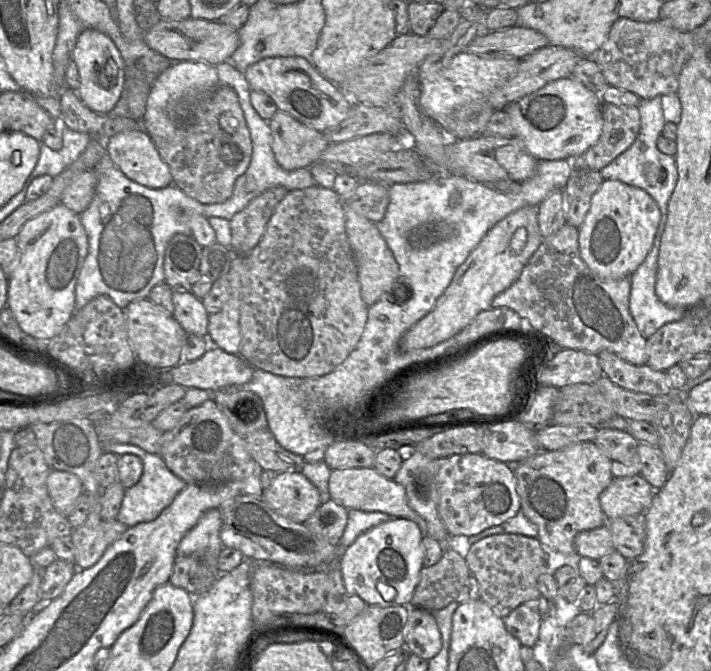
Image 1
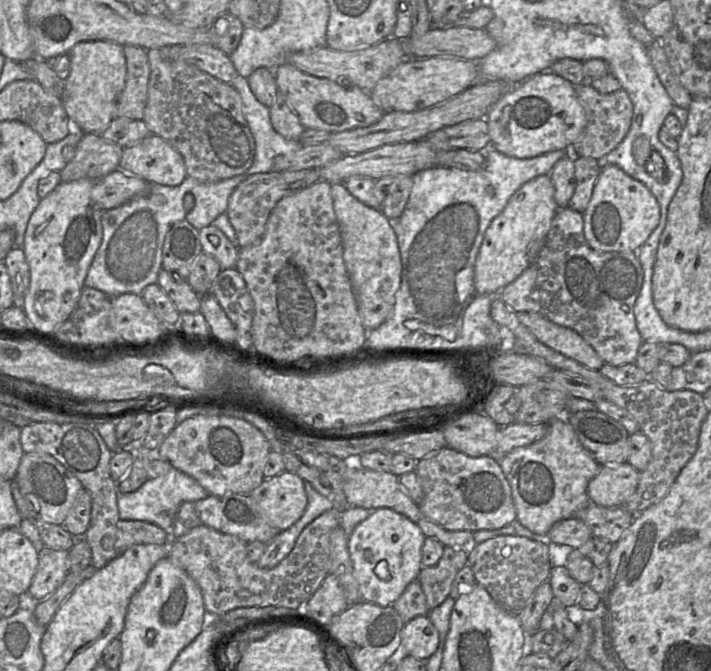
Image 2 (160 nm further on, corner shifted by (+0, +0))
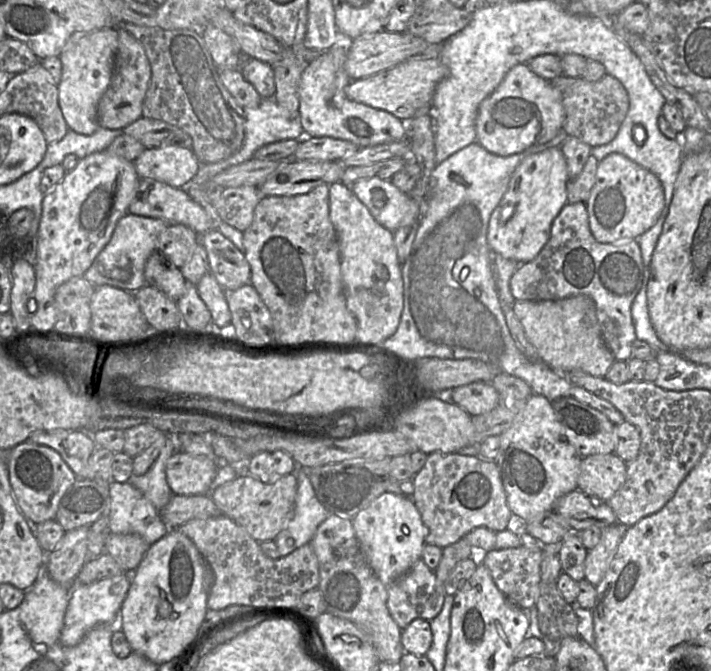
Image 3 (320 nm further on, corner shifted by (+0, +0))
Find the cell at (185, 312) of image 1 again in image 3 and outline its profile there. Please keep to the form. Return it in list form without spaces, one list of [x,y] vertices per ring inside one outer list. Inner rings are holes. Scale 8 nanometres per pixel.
[[[155,250],[147,259],[144,276],[147,284],[176,303],[186,289],[186,280],[180,268],[166,260],[159,250]]]

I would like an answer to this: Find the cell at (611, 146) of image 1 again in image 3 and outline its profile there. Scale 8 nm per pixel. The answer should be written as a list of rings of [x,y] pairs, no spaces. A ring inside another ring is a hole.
[[[606,73],[598,81],[587,81],[583,77],[568,77],[564,74],[550,80],[559,93],[564,110],[563,130],[568,136],[574,136],[596,147],[609,143],[616,136],[629,109],[629,97],[623,84]]]

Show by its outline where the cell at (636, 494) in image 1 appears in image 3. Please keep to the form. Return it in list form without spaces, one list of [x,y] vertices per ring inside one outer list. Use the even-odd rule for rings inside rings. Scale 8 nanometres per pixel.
[[[615,453],[582,457],[578,489],[606,502],[623,486],[626,474],[626,463]]]

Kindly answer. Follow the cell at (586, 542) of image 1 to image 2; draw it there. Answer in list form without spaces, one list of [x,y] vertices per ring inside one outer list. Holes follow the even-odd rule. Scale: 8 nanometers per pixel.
[[[575,516],[555,523],[547,534],[547,540],[580,549],[592,536],[587,524]]]

